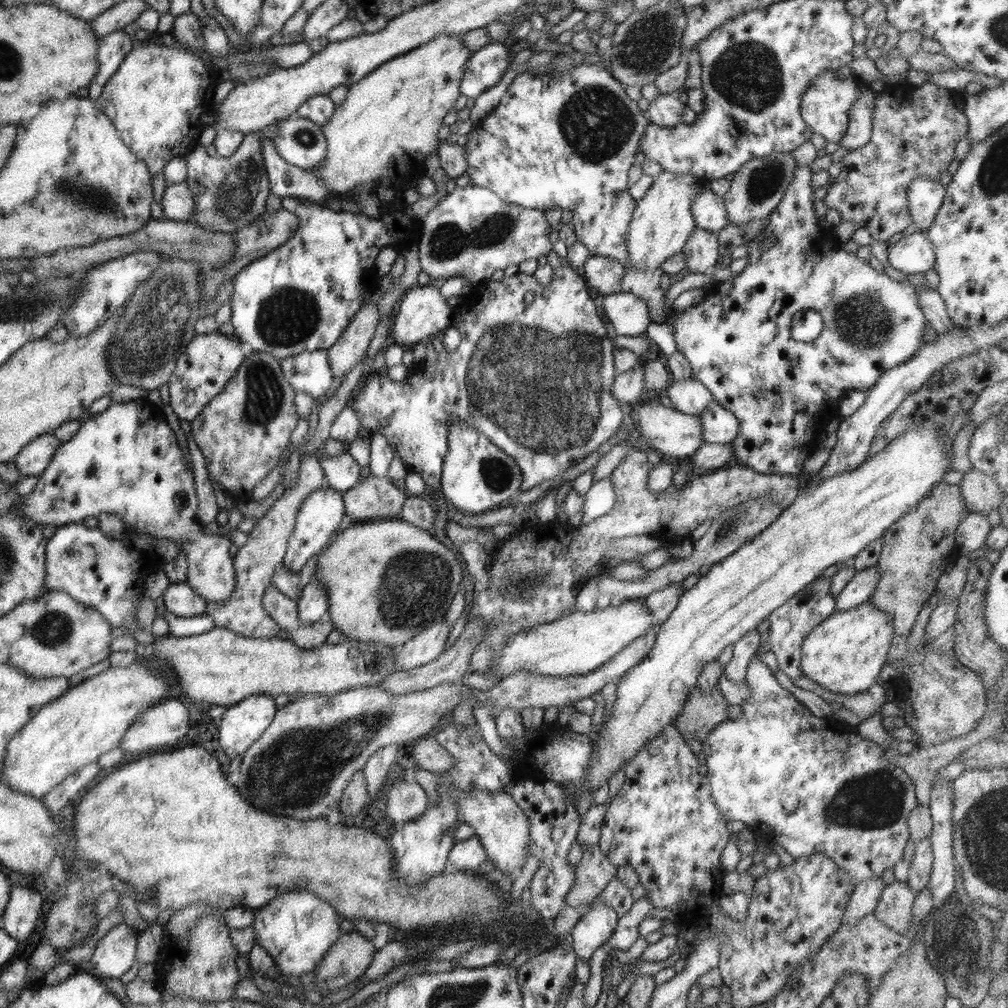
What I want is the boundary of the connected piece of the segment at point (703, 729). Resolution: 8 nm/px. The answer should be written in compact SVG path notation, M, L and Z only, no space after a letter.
M718 684L708 692L702 692L696 686L688 695L673 725L685 741L694 739L702 741L717 724L728 720L727 706L728 703Z

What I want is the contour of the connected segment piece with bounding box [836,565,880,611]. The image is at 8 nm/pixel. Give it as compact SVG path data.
M876 565L856 572L856 575L848 582L848 585L836 596L837 610L850 610L850 608L869 602L869 598L876 590L879 581L880 575Z

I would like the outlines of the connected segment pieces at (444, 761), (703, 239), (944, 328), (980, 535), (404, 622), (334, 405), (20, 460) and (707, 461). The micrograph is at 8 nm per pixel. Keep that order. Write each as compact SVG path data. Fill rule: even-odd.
M430 734L421 738L414 746L412 756L416 758L417 767L434 774L442 774L452 768L455 758Z
M697 226L690 233L683 253L690 273L710 272L720 259L717 233Z
M914 287L917 292L919 305L922 307L922 313L924 313L928 324L938 335L943 335L949 330L960 328L960 326L955 326L951 321L952 319L950 319L946 309L946 303L938 291Z
M968 512L962 518L962 522L958 524L955 533L959 554L967 556L975 550L984 548L990 530L992 530L992 527L986 515L978 514L978 512Z
M400 518L355 522L316 556L314 577L320 579L328 599L333 628L347 639L384 644L399 649L434 622L445 618L456 591L463 582L463 563L428 531Z
M360 361L355 367L352 367L347 375L343 376L340 387L333 393L328 394L324 404L320 405L318 413L318 426L314 431L311 440L304 446L304 450L300 449L301 461L299 468L299 477L295 486L285 489L283 495L270 506L265 516L262 516L256 522L254 530L248 534L248 542L242 548L234 549L235 568L237 568L237 584L232 596L224 602L209 602L204 615L209 616L216 627L228 628L232 632L240 633L244 637L253 637L254 639L274 639L281 630L280 625L264 610L262 597L265 590L271 585L272 576L275 574L276 568L283 564L283 558L288 548L288 540L294 532L296 524L296 516L300 510L300 505L306 497L315 490L326 486L324 471L322 470L320 461L314 452L317 448L330 436L334 420L341 410L350 403L351 396L356 388L363 380L362 370L364 361Z
M46 433L33 440L14 460L20 473L26 476L39 476L53 460L60 446L60 440L53 433Z
M704 443L697 451L694 451L694 454L690 456L686 464L693 475L723 467L731 461L734 462L731 443L724 445Z

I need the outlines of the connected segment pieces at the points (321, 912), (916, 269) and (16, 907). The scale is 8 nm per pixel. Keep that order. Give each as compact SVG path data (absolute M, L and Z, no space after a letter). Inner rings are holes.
M286 892L274 897L257 910L253 930L256 943L267 950L282 975L295 977L308 972L321 962L326 951L339 939L340 914L313 892Z
M918 231L916 233L903 235L903 237L888 247L886 265L888 268L899 270L904 274L920 274L933 269L935 263L935 246L928 240L927 231Z
M13 886L10 902L5 908L4 932L18 941L26 940L36 928L42 901L38 891Z

